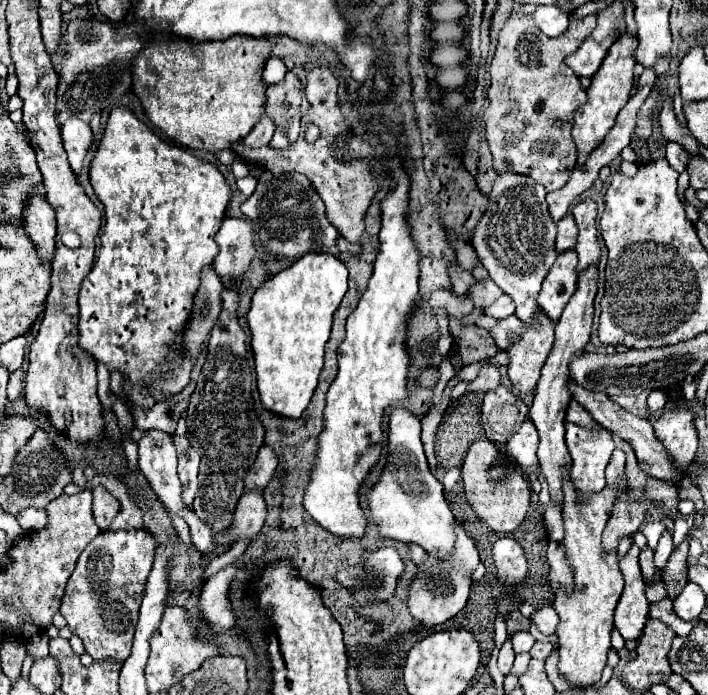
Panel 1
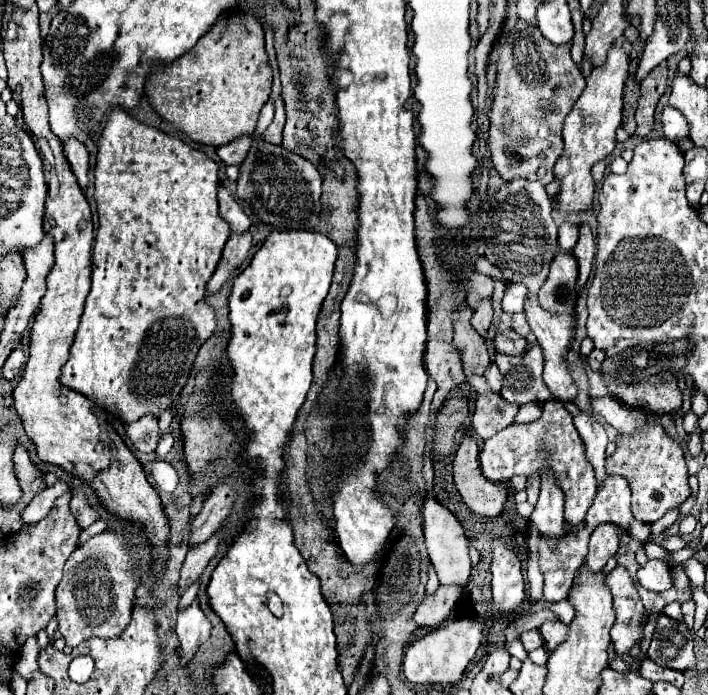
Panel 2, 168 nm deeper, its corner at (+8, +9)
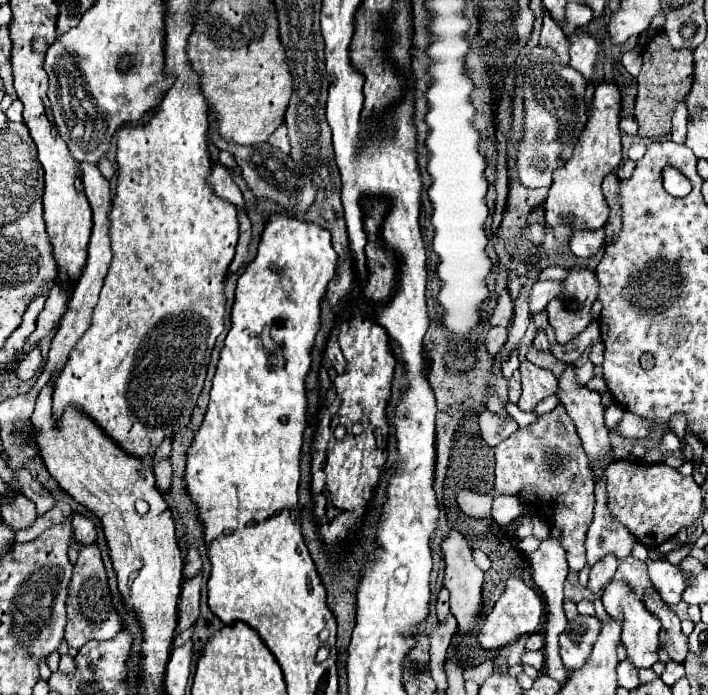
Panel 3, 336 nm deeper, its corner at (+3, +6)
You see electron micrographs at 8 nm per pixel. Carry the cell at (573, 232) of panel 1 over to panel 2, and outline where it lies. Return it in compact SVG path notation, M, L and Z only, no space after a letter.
M566 221L558 227L558 245L564 249L564 251L572 251L572 247L576 245L578 241L578 225Z

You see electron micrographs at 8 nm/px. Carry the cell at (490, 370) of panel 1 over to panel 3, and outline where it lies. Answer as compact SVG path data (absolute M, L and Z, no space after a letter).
M515 370L515 374L509 380L509 400L515 404L519 396L521 396L521 376L519 376L519 370Z

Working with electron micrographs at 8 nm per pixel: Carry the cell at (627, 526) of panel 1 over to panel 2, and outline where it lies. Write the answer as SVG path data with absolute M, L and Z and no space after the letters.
M604 523L604 525L598 525L590 537L590 545L588 545L588 555L586 555L586 561L588 561L588 567L592 571L600 571L608 557L614 555L620 547L620 537L622 537L624 529L614 525L614 523Z

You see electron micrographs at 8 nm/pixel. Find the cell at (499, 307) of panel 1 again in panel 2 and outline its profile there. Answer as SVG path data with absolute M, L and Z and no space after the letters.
M508 285L502 297L502 311L504 313L518 313L524 309L526 287L524 285Z

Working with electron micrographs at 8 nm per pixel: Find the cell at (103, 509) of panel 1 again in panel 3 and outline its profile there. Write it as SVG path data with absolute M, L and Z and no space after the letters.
M73 514L73 534L75 534L75 540L79 544L93 544L97 540L97 532L95 532L95 524L81 516L81 514Z

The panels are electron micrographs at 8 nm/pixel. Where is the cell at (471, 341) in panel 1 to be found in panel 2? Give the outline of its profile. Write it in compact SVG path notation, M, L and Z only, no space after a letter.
M512 329L506 331L498 331L494 337L494 345L496 345L496 353L504 353L504 355L518 355L526 349L526 339L516 335Z

